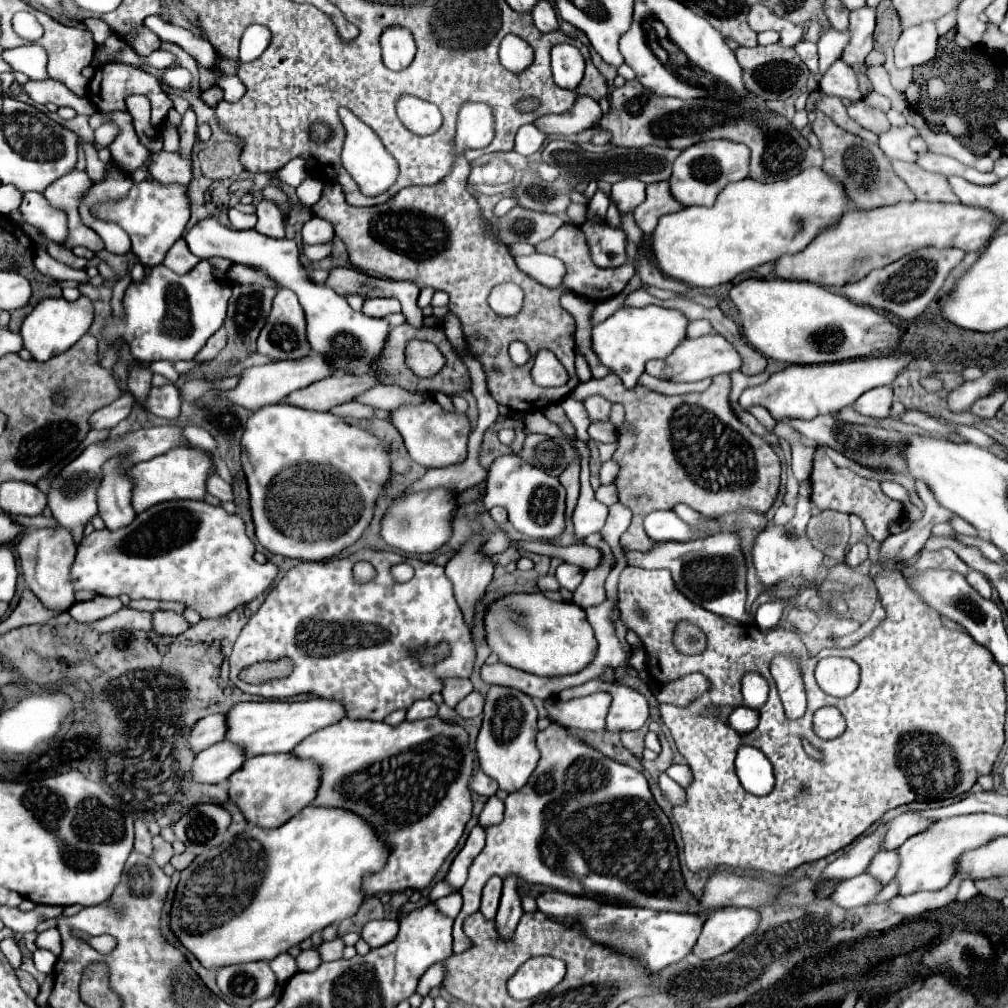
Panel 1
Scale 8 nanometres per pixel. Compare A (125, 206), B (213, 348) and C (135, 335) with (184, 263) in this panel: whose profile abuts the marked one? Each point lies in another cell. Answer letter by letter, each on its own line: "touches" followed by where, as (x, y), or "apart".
A: touches (169, 249)
B: apart
C: touches (178, 272)

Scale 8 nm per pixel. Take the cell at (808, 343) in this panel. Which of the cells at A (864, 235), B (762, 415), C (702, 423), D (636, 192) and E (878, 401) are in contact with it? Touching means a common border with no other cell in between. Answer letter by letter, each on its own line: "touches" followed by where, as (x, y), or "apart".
A: touches (806, 281)
B: apart
C: apart
D: apart
E: apart

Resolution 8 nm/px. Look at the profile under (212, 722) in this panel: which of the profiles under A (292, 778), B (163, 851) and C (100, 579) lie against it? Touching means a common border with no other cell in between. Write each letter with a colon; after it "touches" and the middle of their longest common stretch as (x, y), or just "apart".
A: apart
B: apart
C: apart

